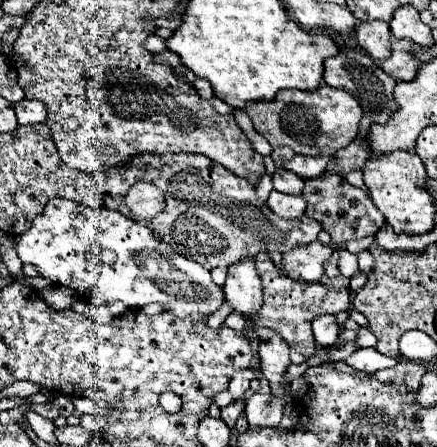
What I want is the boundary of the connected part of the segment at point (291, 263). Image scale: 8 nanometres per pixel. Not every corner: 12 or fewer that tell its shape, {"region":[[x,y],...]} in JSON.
{"region":[[313,241],[283,257],[285,273],[299,283],[325,275],[331,245]]}

